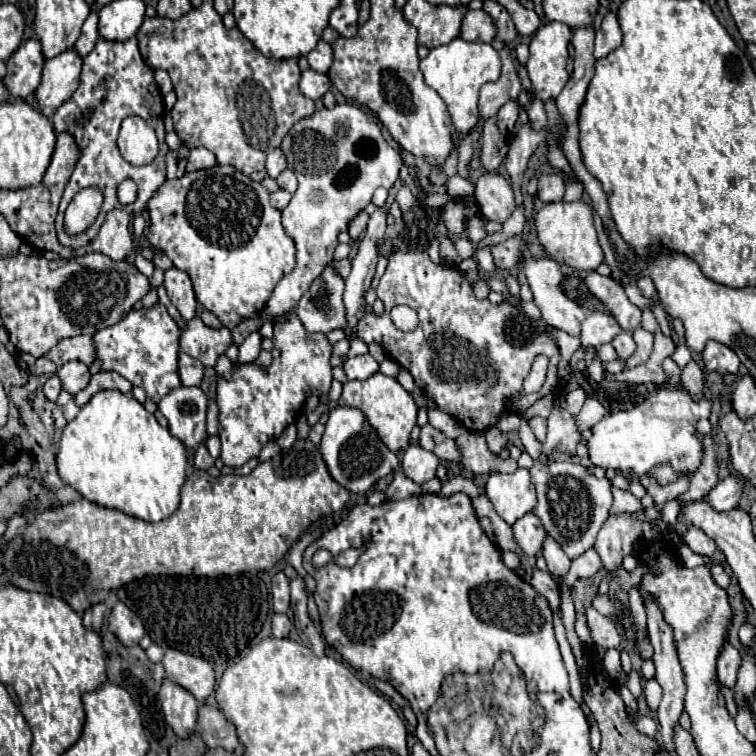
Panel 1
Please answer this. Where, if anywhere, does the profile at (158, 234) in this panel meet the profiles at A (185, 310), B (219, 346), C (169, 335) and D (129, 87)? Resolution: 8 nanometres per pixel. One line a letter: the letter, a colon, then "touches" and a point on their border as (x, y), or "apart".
A: touches (190, 281)
B: touches (226, 326)
C: apart
D: touches (154, 194)

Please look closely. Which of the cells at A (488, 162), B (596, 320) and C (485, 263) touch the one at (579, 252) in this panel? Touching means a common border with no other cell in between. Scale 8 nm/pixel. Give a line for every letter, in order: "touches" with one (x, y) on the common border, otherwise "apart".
A: apart
B: apart
C: apart

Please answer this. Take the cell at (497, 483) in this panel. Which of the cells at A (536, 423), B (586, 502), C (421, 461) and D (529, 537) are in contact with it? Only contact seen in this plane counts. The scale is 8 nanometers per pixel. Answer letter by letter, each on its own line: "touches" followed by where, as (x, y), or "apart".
A: apart
B: touches (534, 487)
C: apart
D: touches (522, 516)

